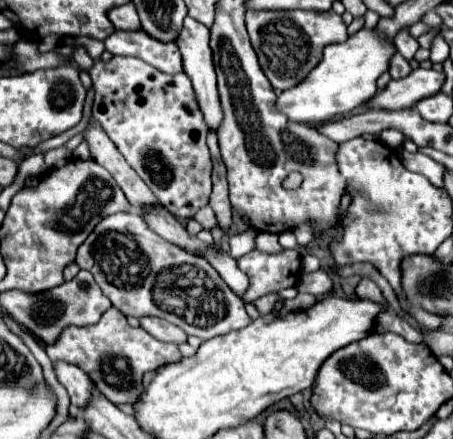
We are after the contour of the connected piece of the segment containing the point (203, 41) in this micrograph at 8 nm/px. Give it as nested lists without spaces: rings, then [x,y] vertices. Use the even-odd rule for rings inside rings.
[[[187,16],[183,22],[183,30],[179,32],[179,38],[177,38],[177,46],[179,46],[181,56],[183,56],[183,70],[193,82],[193,88],[195,88],[199,106],[205,114],[207,126],[217,130],[217,126],[221,124],[221,106],[219,106],[217,80],[215,80],[215,70],[213,70],[213,54],[211,54],[211,46],[209,46],[209,36],[211,36],[211,30],[207,26],[203,26],[201,22]]]

